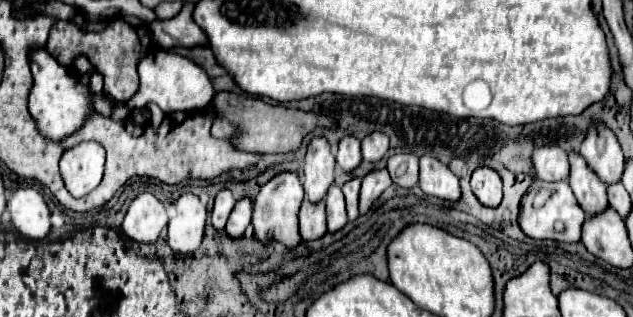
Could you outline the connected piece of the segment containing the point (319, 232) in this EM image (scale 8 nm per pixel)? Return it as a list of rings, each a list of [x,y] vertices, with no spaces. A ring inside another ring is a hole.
[[[303,200],[303,206],[299,208],[299,232],[303,240],[317,240],[327,232],[325,222],[325,204],[323,202],[307,202]]]

